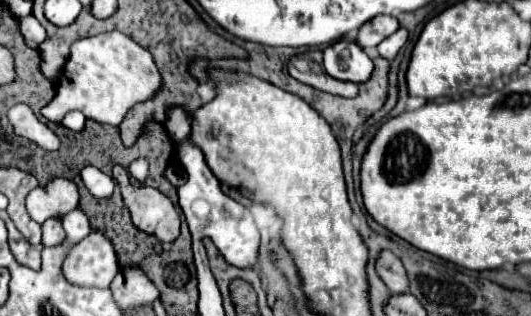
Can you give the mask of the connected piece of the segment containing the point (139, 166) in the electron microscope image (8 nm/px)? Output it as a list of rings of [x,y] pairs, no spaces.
[[[145,159],[135,160],[130,164],[129,172],[132,177],[143,183],[148,176],[148,162]]]

